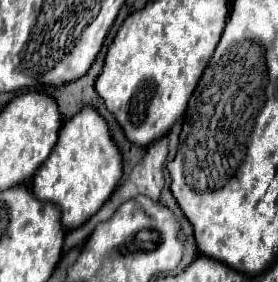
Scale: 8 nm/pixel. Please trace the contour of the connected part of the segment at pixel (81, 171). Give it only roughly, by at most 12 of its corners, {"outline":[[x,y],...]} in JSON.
{"outline":[[84,108],[60,128],[32,192],[84,224],[114,192],[122,156]]}

